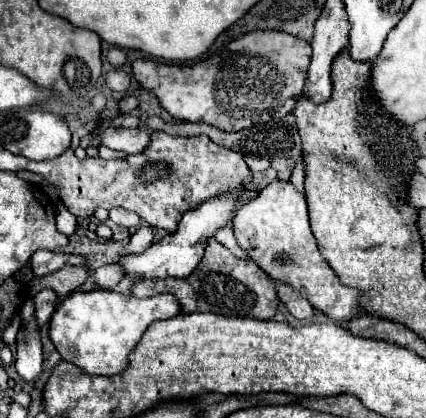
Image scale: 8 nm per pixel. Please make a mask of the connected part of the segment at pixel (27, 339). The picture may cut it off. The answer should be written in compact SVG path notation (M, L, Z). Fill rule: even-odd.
M26 300L22 310L20 310L20 316L24 320L24 330L18 332L18 340L16 340L16 346L18 346L18 352L16 352L16 370L18 374L34 384L40 374L42 374L42 344L40 344L40 334L36 330L36 324L32 320L34 316L34 306L32 306L32 300Z

